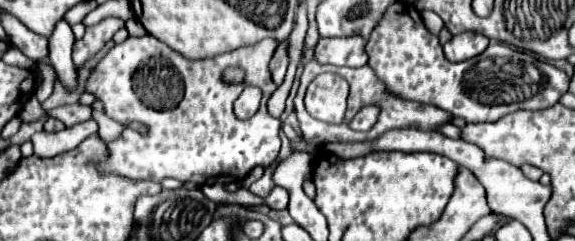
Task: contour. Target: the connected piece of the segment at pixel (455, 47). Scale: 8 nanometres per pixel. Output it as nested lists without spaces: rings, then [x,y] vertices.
[[[461,33],[461,37],[451,37],[451,41],[443,45],[443,53],[447,61],[459,63],[483,53],[487,45],[489,45],[489,39],[481,37],[479,33]]]

